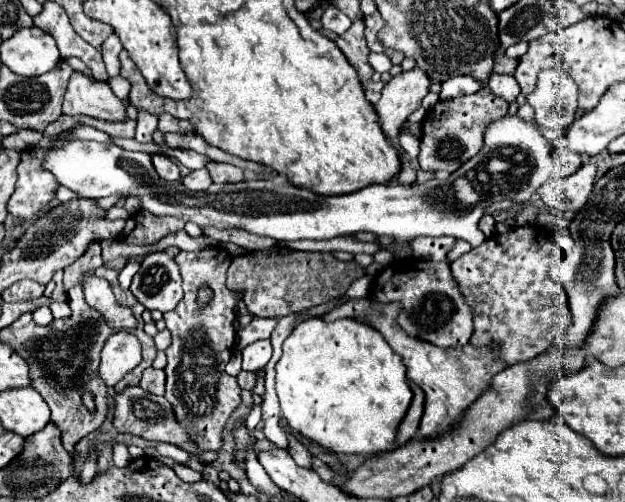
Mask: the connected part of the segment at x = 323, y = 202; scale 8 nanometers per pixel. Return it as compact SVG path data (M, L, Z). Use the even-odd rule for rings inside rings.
M502 117L486 129L484 135L484 147L478 155L474 155L468 163L464 163L458 171L450 173L448 179L430 179L426 183L412 183L412 185L400 185L400 183L374 183L366 185L354 193L346 195L318 195L310 189L296 187L296 185L276 185L270 179L262 181L240 181L240 183L212 183L206 191L188 191L182 187L180 181L164 181L154 171L152 159L144 151L128 151L124 147L118 147L114 143L96 143L96 141L70 141L66 147L50 151L46 155L46 169L52 171L60 185L76 191L80 197L108 197L108 195L120 195L124 199L136 197L140 201L140 209L150 211L156 217L178 217L184 223L192 221L200 227L216 227L216 229L232 229L240 227L256 235L266 235L276 241L300 241L300 239L332 239L338 235L368 231L378 237L390 237L392 239L392 255L394 259L400 259L400 251L410 247L410 243L416 237L444 237L452 235L458 239L468 241L472 247L478 247L486 237L478 227L478 221L482 213L502 199L512 199L516 203L524 203L532 197L532 193L538 191L546 181L550 181L552 175L552 161L550 153L552 147L542 137L542 133L528 121L522 121L520 117Z

